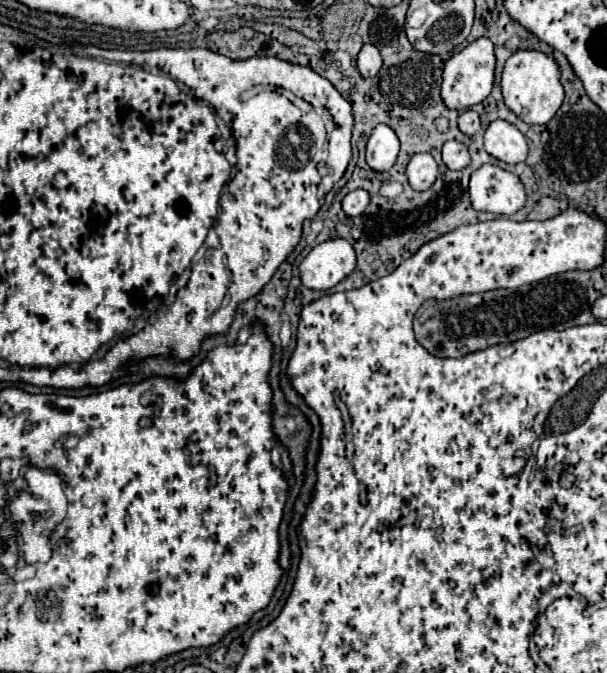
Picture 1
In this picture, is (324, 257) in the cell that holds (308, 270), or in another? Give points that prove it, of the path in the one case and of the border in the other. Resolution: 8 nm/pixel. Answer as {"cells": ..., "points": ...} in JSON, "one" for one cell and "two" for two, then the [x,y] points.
{"cells":"one","points":[[314,261]]}

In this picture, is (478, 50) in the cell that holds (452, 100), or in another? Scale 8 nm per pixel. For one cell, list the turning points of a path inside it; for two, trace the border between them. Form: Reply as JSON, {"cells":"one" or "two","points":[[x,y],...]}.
{"cells":"one","points":[[446,92],[450,76]]}

